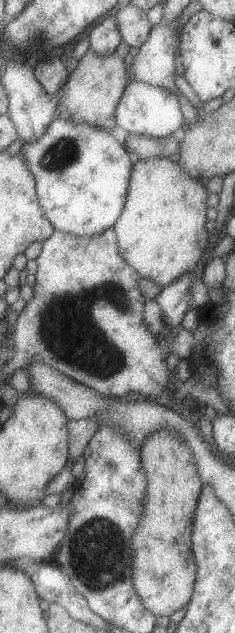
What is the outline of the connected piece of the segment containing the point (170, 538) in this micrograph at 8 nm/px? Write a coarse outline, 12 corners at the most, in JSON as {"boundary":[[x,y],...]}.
{"boundary":[[155,430],[132,583],[170,616],[192,597],[204,489],[190,449]]}

